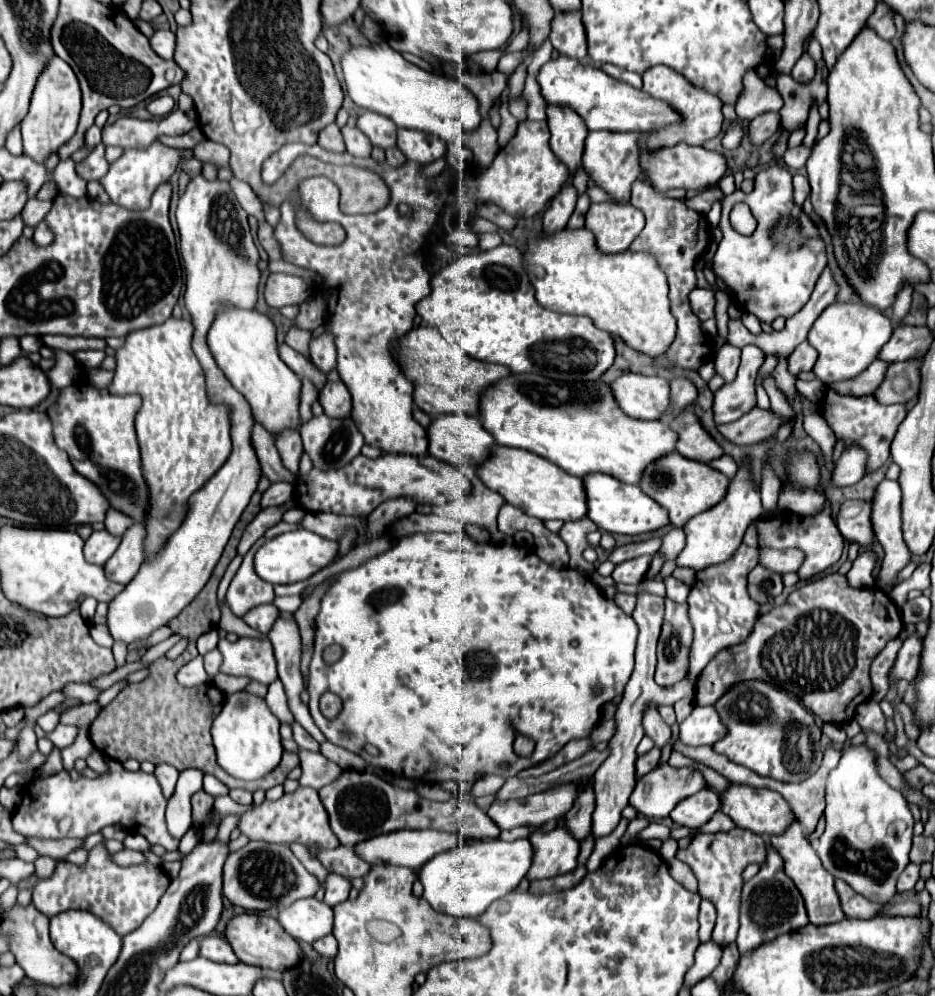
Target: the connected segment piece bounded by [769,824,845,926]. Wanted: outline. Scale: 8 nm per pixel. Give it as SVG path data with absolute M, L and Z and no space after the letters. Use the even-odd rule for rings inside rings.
M793 824L787 828L789 832L781 834L781 836L771 836L769 842L771 846L781 854L781 858L785 860L785 872L787 876L797 884L805 906L807 906L807 914L809 914L809 922L815 926L823 926L823 924L835 924L841 922L845 918L843 908L841 908L841 900L837 896L835 890L835 878L829 876L829 872L821 866L813 846L809 844L809 840L803 834L803 828L799 824Z

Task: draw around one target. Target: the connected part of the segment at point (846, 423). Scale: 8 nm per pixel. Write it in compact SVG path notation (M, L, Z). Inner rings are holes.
M827 390L825 400L827 400L827 408L823 416L837 434L837 438L843 438L845 444L851 444L855 440L869 452L869 462L867 462L869 472L883 466L889 458L889 446L893 442L897 426L907 414L905 406L903 404L883 406L875 400L875 396L839 396L833 390Z

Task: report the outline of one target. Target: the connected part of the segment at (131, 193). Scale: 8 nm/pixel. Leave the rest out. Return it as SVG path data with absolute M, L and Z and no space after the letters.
M153 142L149 148L127 148L119 160L109 166L109 172L99 180L109 194L113 204L119 204L127 210L143 210L149 206L153 190L167 182L177 168L181 152L159 142Z

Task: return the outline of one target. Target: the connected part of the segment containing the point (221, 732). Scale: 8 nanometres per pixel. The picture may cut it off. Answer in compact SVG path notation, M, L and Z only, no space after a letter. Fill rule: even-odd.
M237 692L227 696L221 714L215 718L213 728L213 744L217 750L217 764L231 774L233 778L251 782L267 776L281 762L281 736L279 736L279 720L271 714L263 698L251 696L247 692Z

